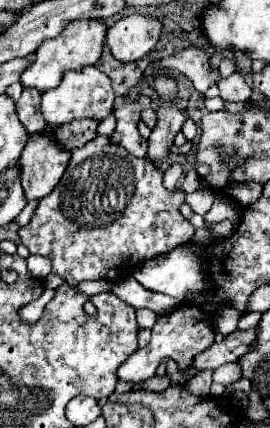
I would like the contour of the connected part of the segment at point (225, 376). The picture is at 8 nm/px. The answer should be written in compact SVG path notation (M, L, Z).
M231 362L220 366L213 371L212 380L215 383L222 384L226 390L233 393L231 384L241 378L241 368L237 362Z

